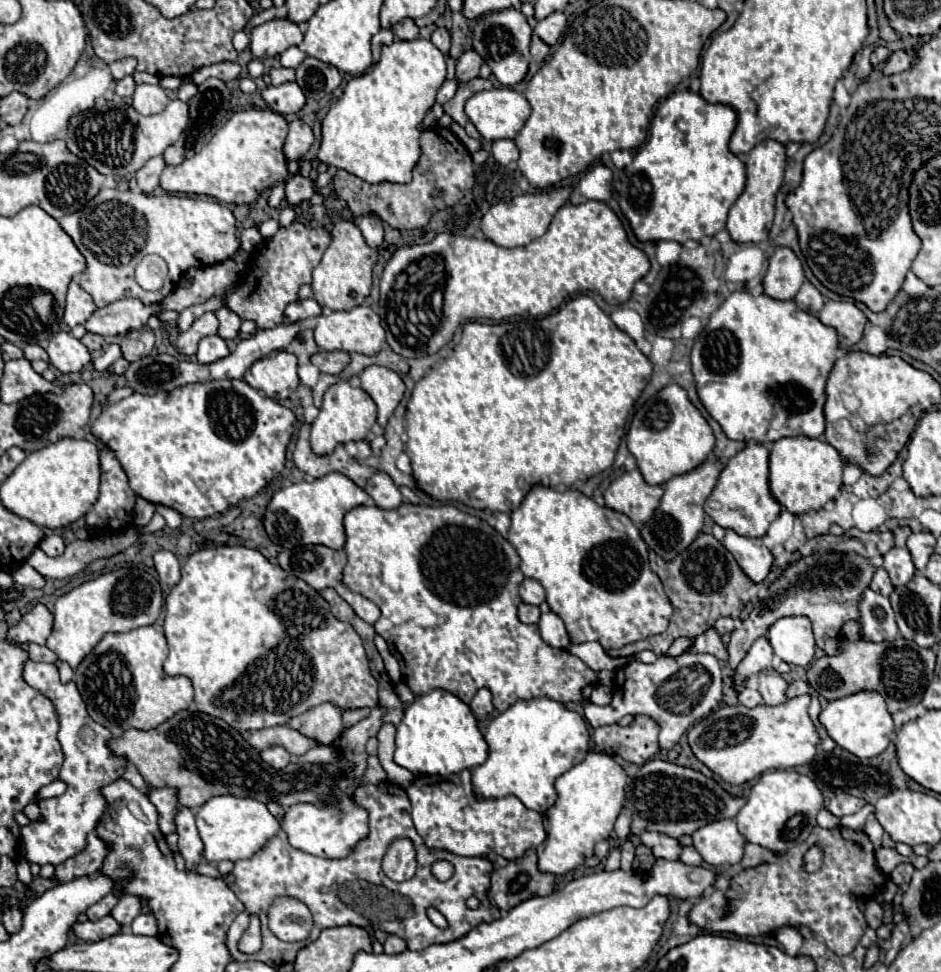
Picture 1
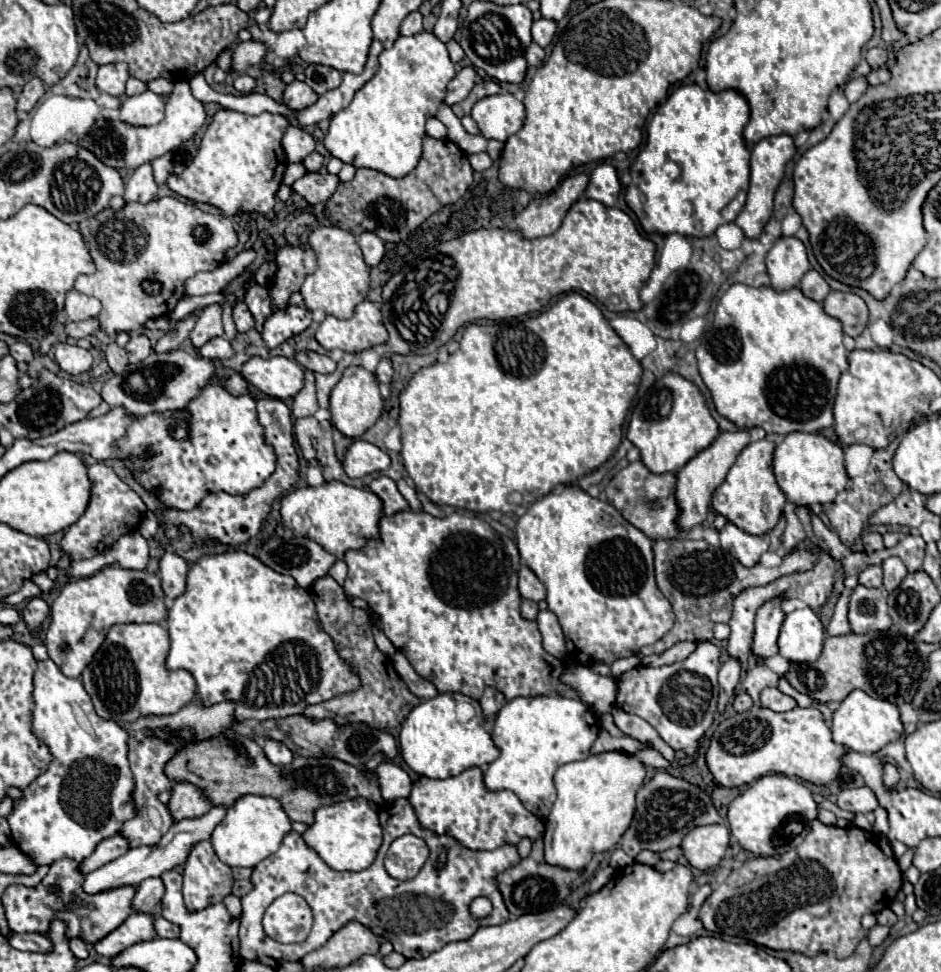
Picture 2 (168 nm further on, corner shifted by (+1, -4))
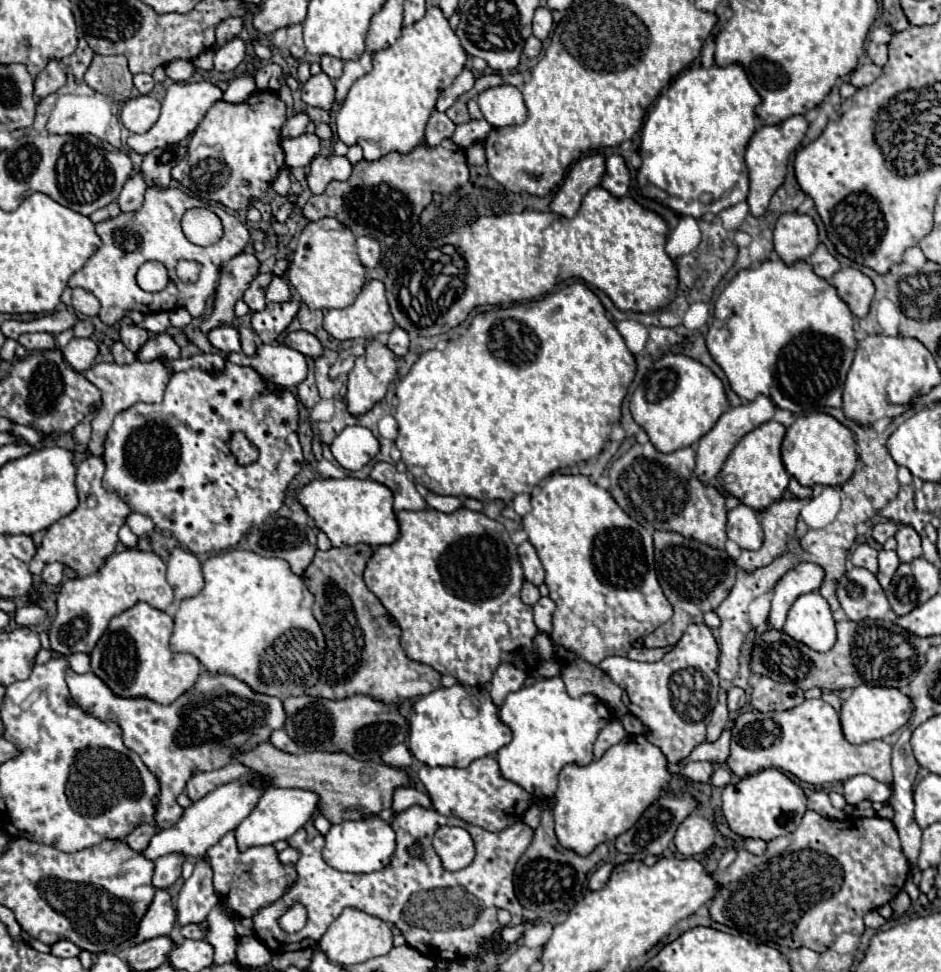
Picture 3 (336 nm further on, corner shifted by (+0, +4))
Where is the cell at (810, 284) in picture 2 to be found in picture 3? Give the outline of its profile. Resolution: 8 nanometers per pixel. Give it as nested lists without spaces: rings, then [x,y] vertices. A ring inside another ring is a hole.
[[[819,244],[817,250],[807,260],[811,262],[815,274],[819,274],[821,278],[827,278],[827,280],[831,280],[831,276],[841,268],[837,258],[827,250],[825,244]]]

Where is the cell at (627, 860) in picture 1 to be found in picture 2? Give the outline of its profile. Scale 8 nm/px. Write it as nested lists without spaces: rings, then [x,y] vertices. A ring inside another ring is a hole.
[[[658,770],[648,782],[636,792],[636,814],[630,828],[624,832],[620,846],[628,856],[636,856],[640,850],[664,852],[682,842],[682,838],[696,826],[720,824],[724,818],[718,814],[710,794],[696,784],[676,778],[664,770]]]

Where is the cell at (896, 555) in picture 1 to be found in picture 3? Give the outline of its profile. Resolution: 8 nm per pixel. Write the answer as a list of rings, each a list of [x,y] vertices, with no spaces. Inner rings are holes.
[[[881,550],[879,552],[879,572],[877,572],[877,580],[883,588],[889,586],[895,570],[899,566],[899,558],[893,550]]]

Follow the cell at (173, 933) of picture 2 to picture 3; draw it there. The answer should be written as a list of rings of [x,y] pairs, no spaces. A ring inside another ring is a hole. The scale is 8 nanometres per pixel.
[[[191,924],[191,926],[183,926],[181,934],[185,938],[193,938],[193,940],[203,940],[205,938],[205,928],[201,928],[199,924]]]

